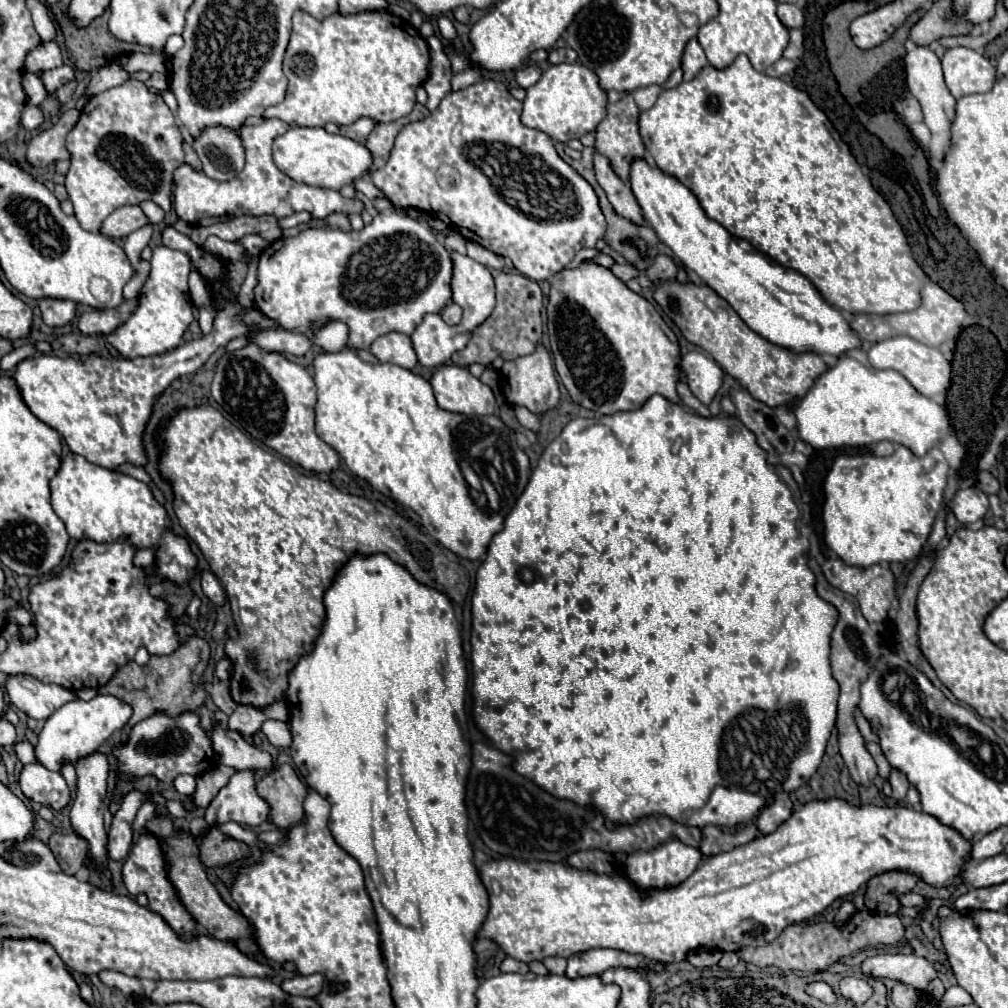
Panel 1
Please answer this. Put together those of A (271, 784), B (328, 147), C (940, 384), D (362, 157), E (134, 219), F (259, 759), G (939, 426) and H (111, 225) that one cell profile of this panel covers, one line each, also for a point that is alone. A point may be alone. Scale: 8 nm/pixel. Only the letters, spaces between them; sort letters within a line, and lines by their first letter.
A
B D
C
E H
F
G

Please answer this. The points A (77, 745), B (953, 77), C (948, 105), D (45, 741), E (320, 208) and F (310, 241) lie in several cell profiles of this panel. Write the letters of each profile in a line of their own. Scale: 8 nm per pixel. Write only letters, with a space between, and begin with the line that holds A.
A D
B
C
E
F

